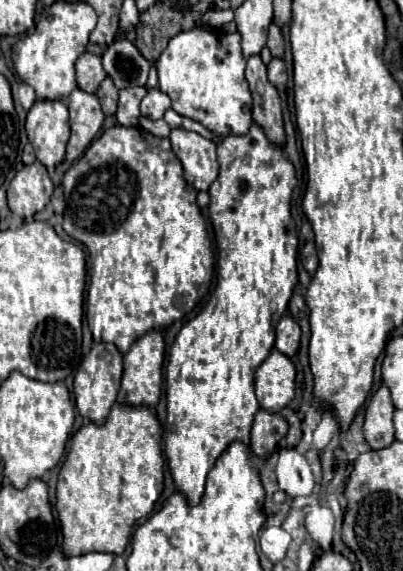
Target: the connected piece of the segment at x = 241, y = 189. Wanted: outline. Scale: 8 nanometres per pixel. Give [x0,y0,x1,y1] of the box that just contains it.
[165,124,297,506]

